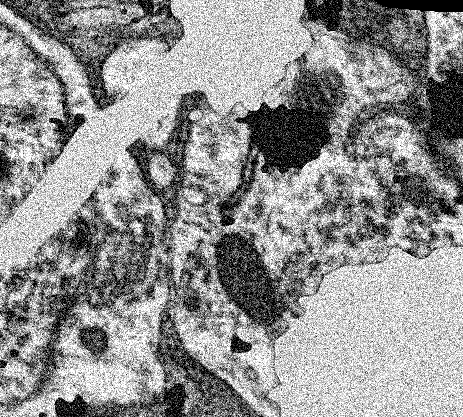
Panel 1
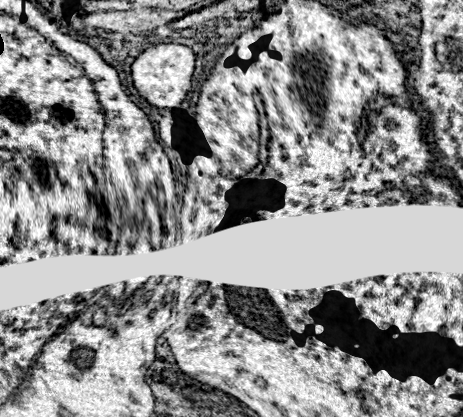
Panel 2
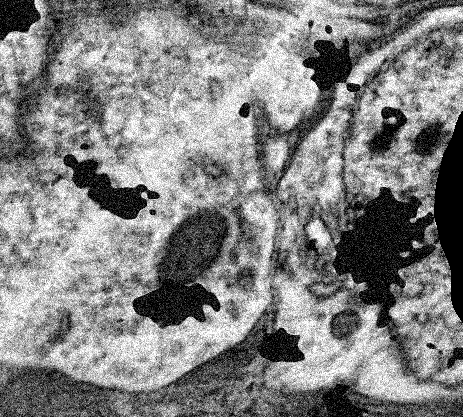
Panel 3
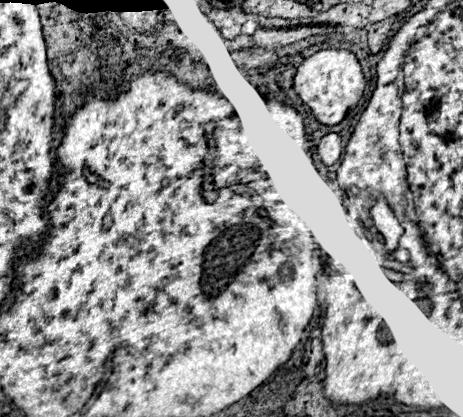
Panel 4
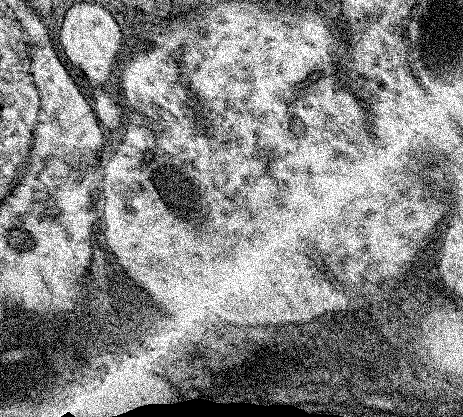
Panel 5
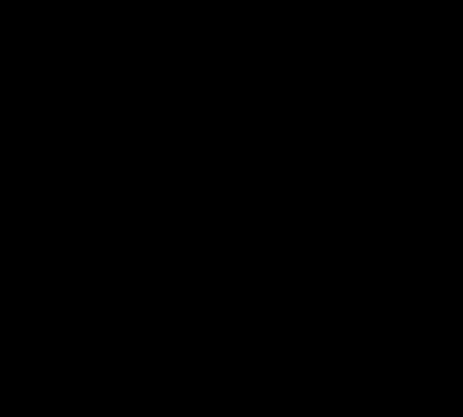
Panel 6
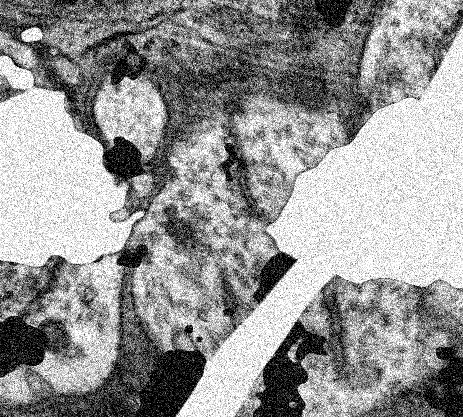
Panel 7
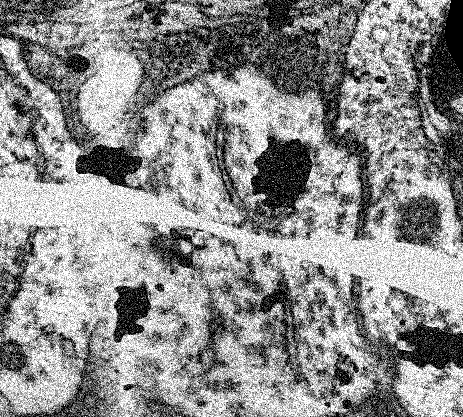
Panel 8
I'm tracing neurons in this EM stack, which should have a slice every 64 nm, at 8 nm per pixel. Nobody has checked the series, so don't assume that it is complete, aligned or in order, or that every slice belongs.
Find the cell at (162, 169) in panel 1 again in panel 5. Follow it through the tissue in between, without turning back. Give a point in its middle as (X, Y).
(108, 109)

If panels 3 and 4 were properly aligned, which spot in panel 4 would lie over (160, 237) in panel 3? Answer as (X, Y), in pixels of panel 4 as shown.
(190, 255)

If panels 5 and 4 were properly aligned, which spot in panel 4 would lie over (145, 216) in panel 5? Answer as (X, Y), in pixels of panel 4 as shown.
(268, 273)

